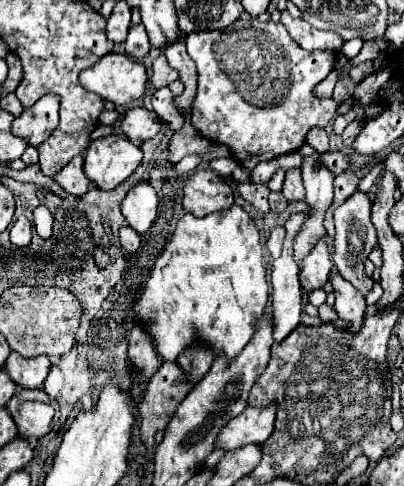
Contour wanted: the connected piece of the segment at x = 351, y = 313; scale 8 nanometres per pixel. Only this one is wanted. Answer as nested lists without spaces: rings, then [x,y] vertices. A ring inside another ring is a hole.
[[[331,272],[329,276],[331,284],[333,284],[333,292],[335,292],[335,312],[341,320],[345,320],[349,326],[345,328],[349,334],[357,334],[361,332],[363,320],[365,320],[365,312],[367,312],[367,302],[365,296],[361,296],[347,280],[343,280],[337,272]]]

